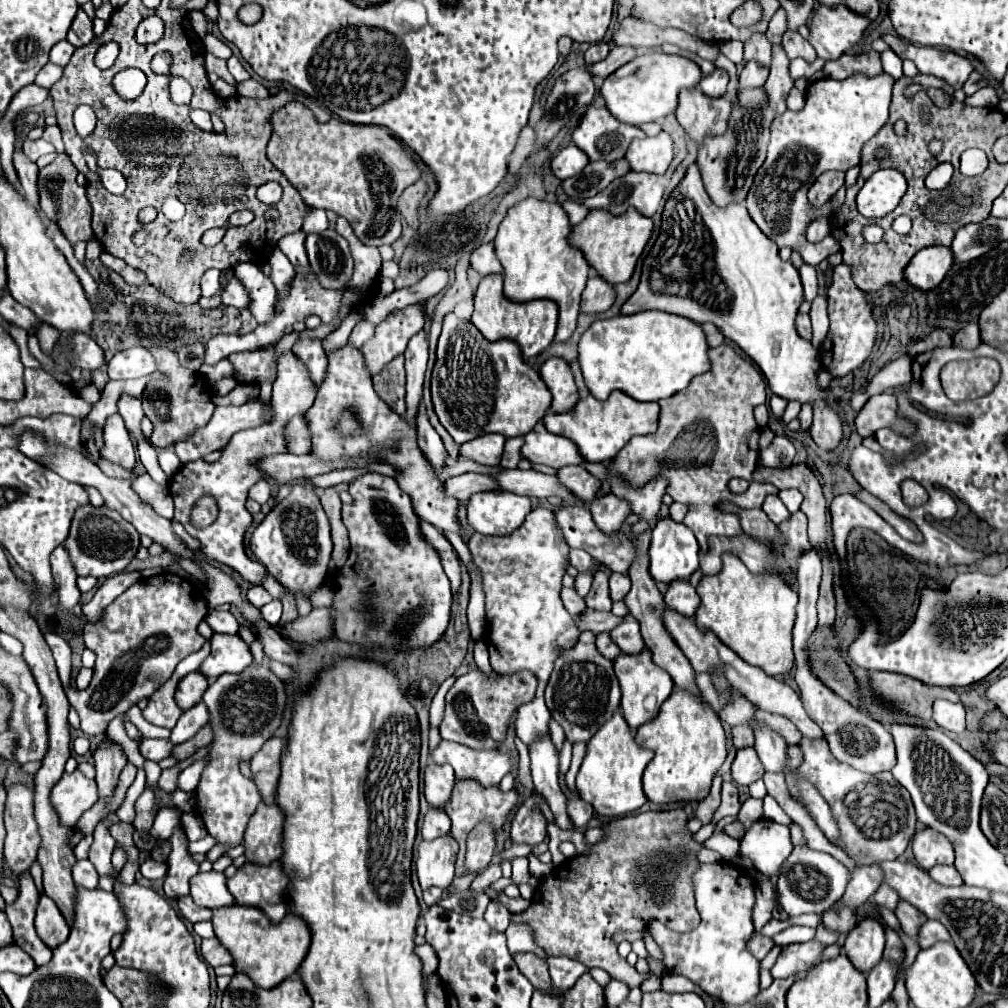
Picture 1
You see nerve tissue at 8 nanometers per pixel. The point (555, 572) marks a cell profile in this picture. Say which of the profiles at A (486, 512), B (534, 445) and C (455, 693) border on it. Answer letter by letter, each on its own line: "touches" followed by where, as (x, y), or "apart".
A: touches (507, 534)
B: apart
C: touches (534, 676)

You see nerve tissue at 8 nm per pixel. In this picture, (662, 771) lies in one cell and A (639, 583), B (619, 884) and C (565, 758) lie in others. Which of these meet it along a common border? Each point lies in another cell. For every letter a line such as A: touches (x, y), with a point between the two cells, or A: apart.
A: touches (686, 691)
B: touches (667, 806)
C: apart

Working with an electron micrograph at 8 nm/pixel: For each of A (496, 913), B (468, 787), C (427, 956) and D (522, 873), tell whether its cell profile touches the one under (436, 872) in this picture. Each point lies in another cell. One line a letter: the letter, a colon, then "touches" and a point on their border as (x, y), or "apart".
A: apart
B: touches (457, 852)
C: apart
D: apart

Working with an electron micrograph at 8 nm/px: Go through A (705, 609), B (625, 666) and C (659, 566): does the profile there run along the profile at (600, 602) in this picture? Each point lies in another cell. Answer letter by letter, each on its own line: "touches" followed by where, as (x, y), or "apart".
A: apart
B: apart
C: apart

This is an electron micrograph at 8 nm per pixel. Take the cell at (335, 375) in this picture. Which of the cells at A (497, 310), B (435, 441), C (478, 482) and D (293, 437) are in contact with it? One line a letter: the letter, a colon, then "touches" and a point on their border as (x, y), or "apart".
A: apart
B: touches (424, 453)
C: touches (450, 494)
D: touches (308, 432)

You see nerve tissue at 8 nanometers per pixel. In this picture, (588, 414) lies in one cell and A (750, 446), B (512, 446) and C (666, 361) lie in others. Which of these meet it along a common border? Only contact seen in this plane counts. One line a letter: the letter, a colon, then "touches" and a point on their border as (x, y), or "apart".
A: touches (641, 435)
B: apart
C: touches (624, 394)

